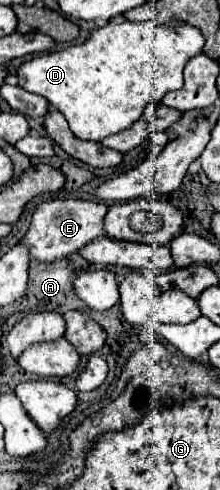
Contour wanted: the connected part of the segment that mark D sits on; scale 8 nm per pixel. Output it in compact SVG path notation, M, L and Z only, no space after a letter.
M154 19L148 21L108 21L104 27L94 29L82 45L70 45L60 51L50 51L18 67L18 85L30 93L42 95L52 107L56 107L68 121L72 133L80 139L102 141L112 133L128 129L140 115L144 115L150 103L156 103L164 93L180 89L184 83L182 71L188 59L202 53L204 37L196 27L170 27Z

